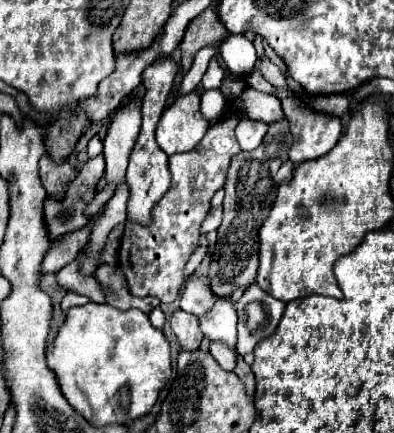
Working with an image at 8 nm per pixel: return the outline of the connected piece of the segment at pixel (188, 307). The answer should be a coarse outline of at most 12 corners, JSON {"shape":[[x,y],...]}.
{"shape":[[190,276],[180,308],[202,316],[216,300],[230,300],[210,290],[204,278]]}

